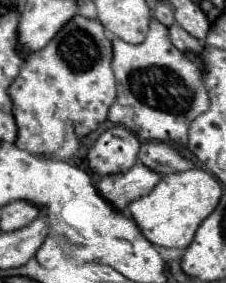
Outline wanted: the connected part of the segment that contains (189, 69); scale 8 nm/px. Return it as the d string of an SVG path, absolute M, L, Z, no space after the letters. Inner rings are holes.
M153 19L145 41L139 45L113 39L111 67L117 79L117 99L107 119L127 125L145 141L171 141L185 147L189 123L209 109L209 97L203 85L203 71L171 45L167 27Z

